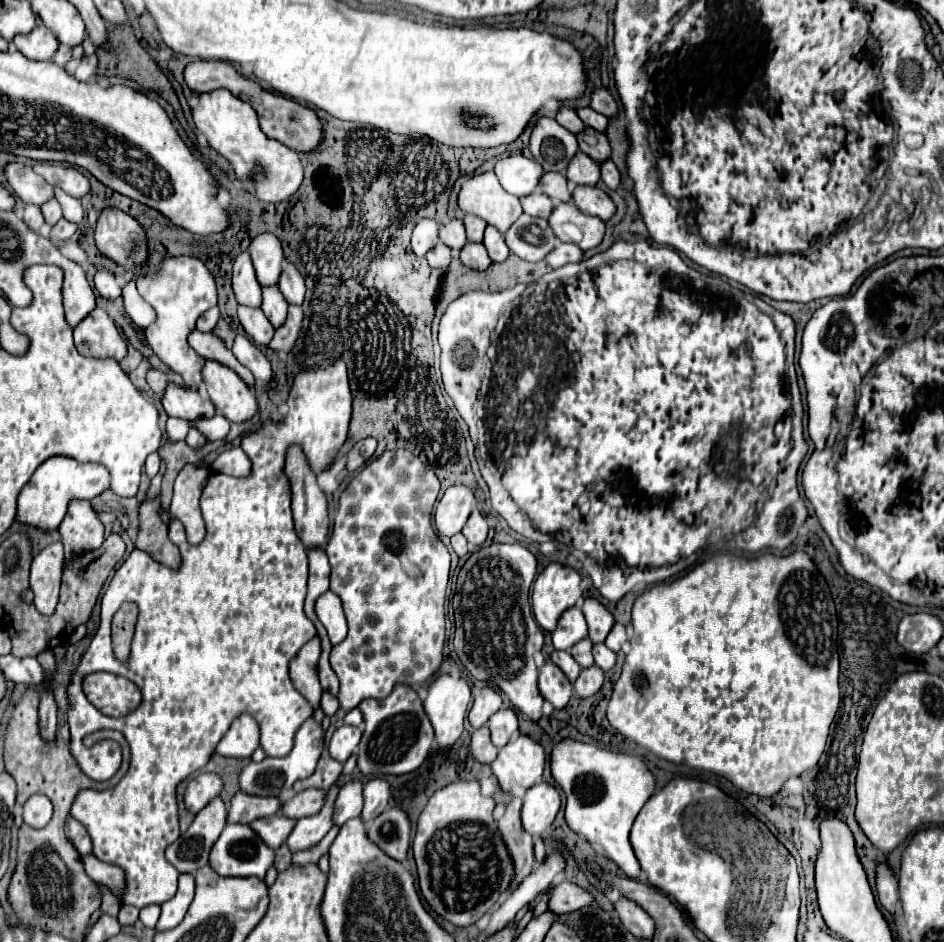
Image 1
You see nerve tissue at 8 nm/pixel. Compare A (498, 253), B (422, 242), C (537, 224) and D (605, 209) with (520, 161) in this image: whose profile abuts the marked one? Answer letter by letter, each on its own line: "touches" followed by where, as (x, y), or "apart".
A: apart
B: apart
C: apart
D: apart

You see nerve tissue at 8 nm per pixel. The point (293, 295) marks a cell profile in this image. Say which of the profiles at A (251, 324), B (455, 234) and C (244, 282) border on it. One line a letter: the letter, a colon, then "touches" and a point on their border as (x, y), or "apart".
A: apart
B: apart
C: apart

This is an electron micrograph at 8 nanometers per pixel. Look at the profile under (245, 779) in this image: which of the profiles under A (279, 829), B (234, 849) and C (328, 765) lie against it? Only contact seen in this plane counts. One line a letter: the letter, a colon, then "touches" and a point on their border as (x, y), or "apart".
A: apart
B: apart
C: touches (308, 777)

